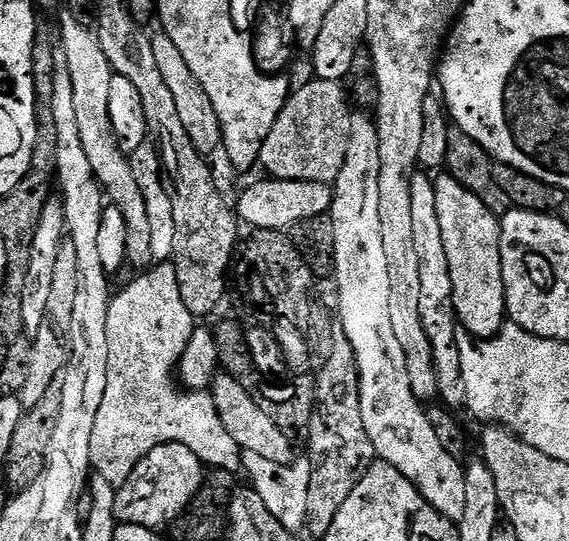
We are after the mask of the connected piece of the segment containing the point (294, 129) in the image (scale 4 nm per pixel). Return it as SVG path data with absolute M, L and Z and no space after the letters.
M311 80L289 96L274 127L270 127L270 135L266 135L266 143L262 143L259 164L262 169L264 165L269 178L332 183L346 163L353 114L349 94L341 82Z

